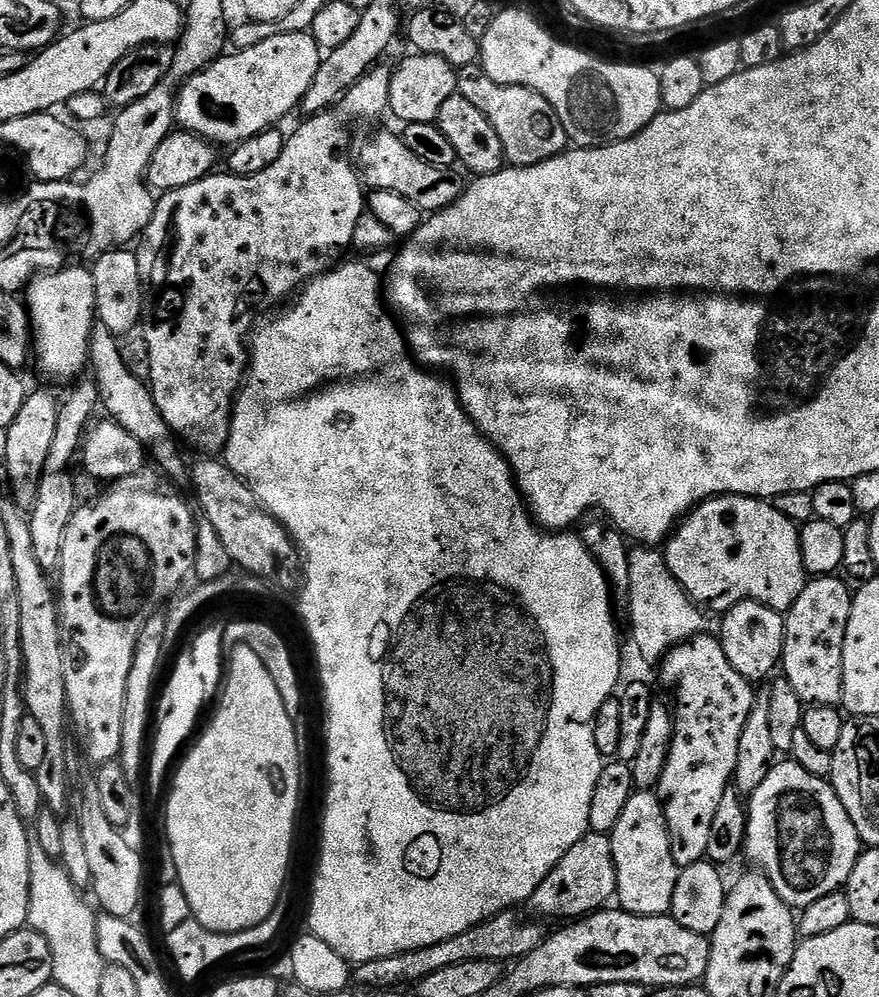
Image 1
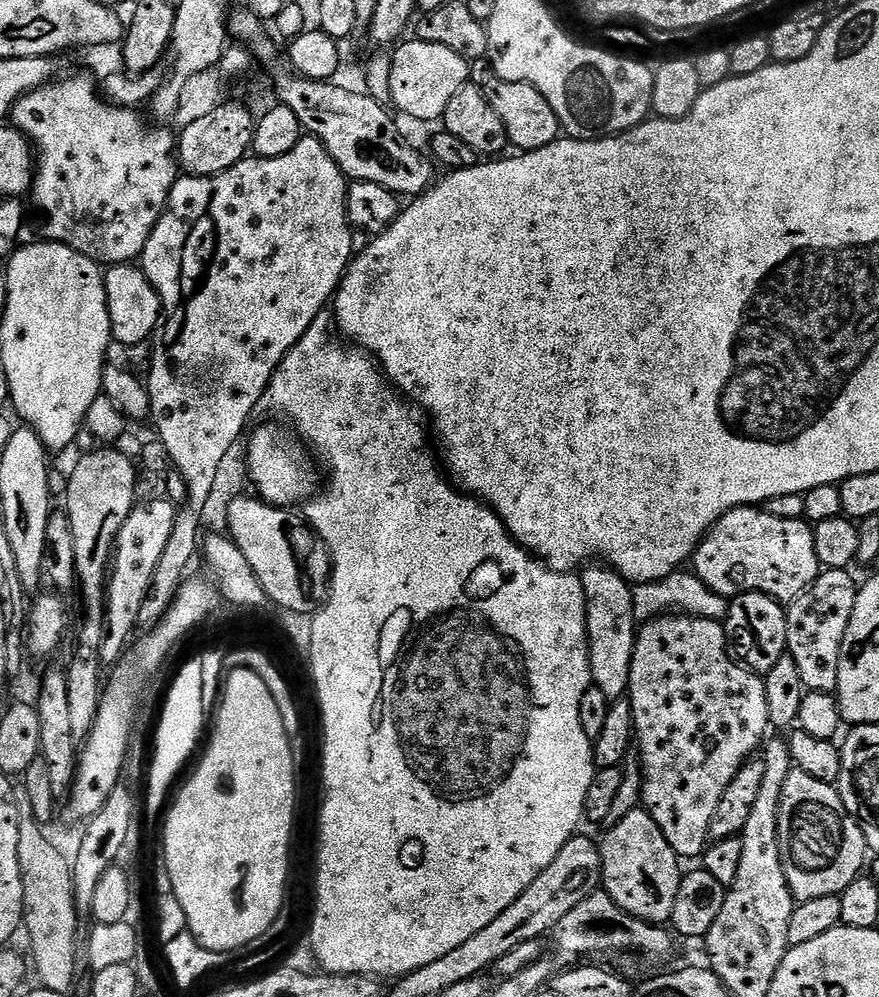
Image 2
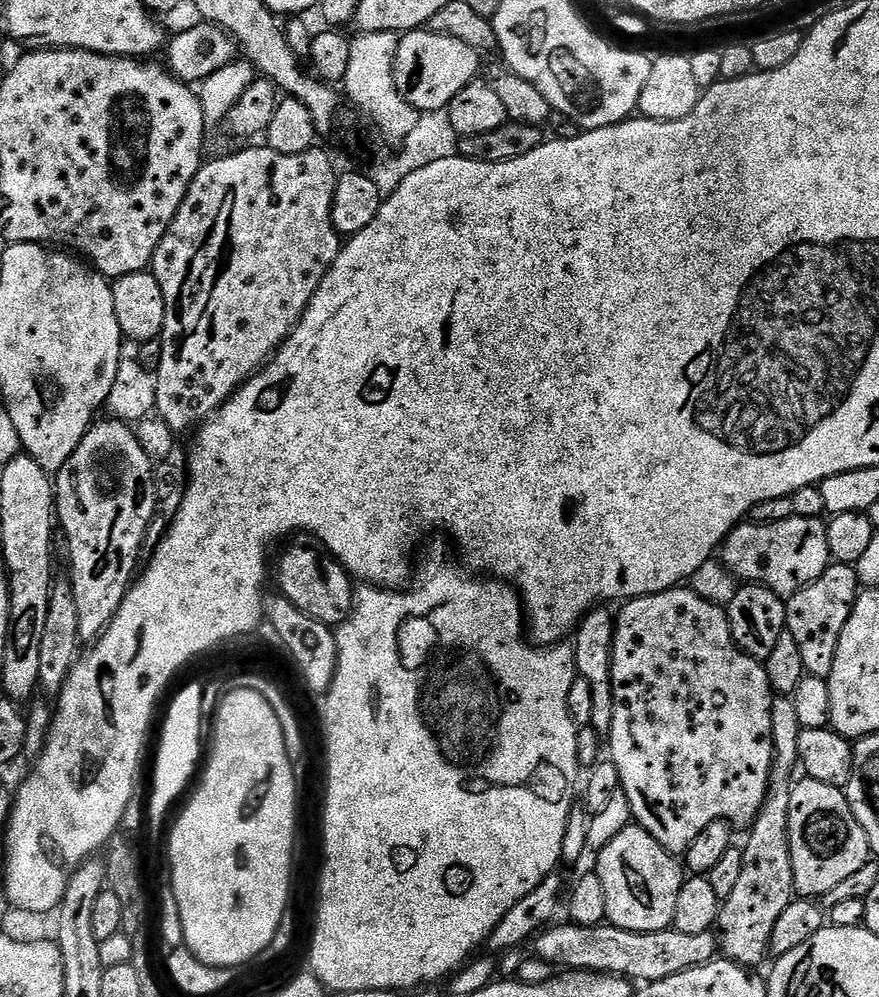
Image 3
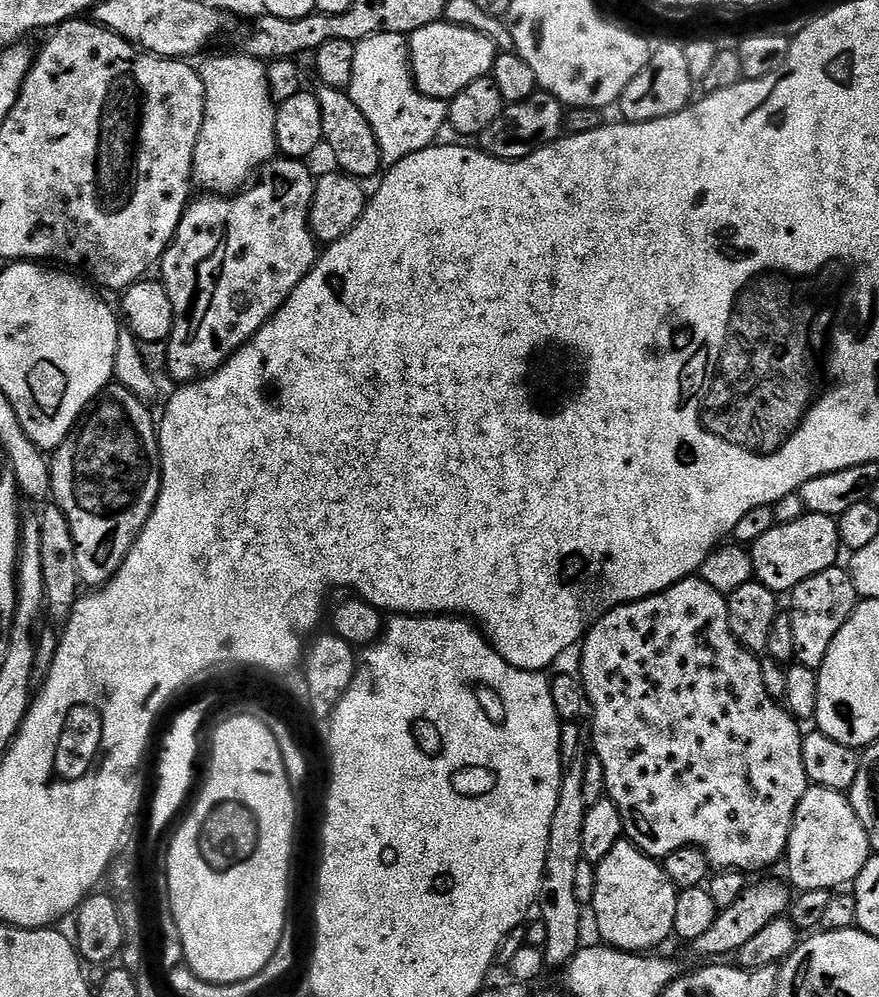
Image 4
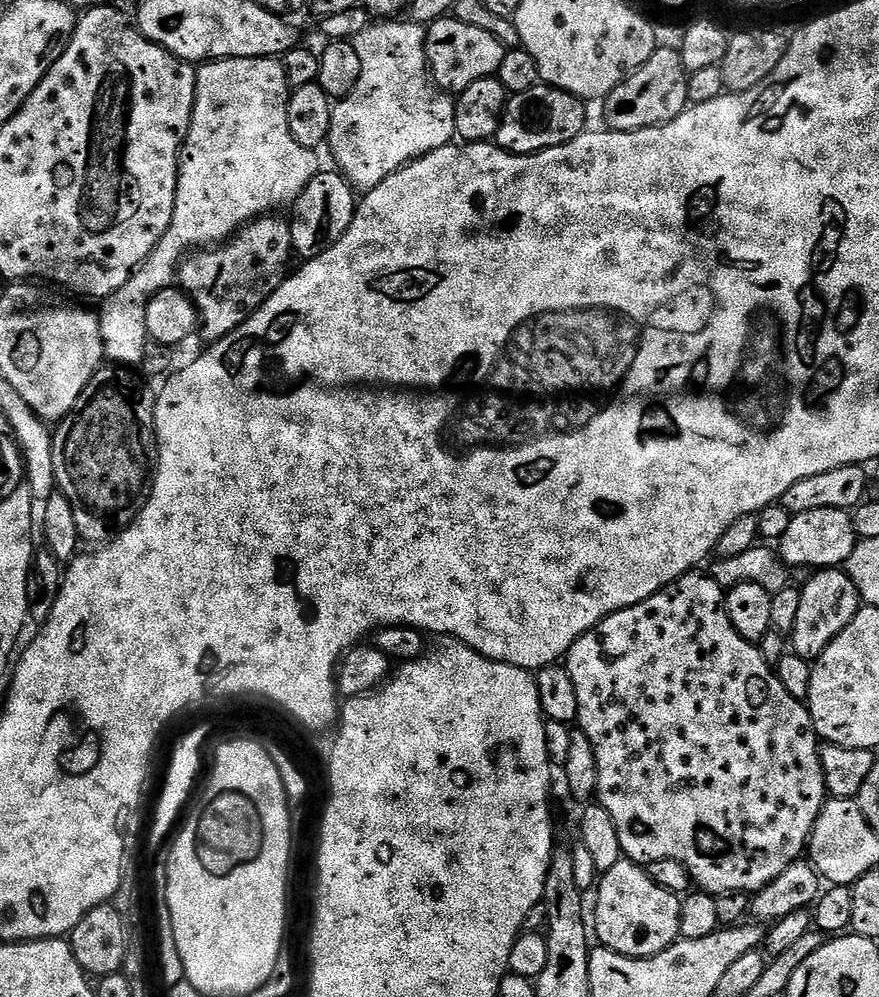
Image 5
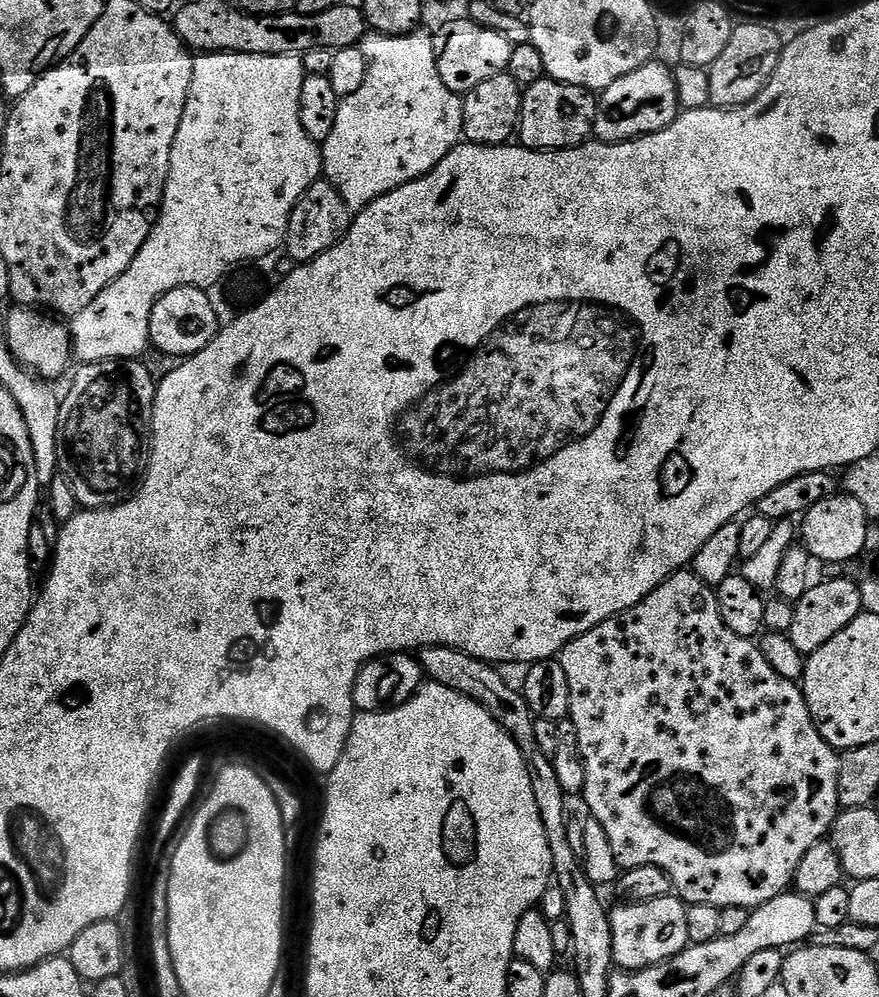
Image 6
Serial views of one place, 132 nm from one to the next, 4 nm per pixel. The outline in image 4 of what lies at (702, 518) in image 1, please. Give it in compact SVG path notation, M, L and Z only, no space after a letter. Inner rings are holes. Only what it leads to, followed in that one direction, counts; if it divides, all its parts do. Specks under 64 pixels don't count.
M807 513L798 522L777 524L766 530L758 542L750 545L752 553L752 574L762 586L777 594L791 593L806 578L822 574L822 570L837 567L836 560L842 555L840 535L836 520L822 514Z

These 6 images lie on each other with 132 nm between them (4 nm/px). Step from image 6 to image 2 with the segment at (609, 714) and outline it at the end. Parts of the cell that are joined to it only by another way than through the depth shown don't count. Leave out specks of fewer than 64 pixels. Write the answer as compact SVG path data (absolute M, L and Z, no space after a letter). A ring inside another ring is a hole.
M665 614L639 625L634 646L634 658L630 662L630 686L626 699L630 702L634 714L634 744L638 749L644 774L642 807L644 811L650 813L654 822L658 822L658 830L662 830L662 834L666 834L666 842L670 842L670 846L676 851L677 856L681 858L699 857L709 843L708 827L710 818L714 818L718 798L722 798L726 786L730 786L730 778L734 778L734 774L738 774L738 770L742 770L742 766L757 755L758 749L765 743L766 737L769 735L767 732L770 732L770 725L766 710L764 681L757 673L751 672L734 659L728 650L728 639L721 621L683 614Z

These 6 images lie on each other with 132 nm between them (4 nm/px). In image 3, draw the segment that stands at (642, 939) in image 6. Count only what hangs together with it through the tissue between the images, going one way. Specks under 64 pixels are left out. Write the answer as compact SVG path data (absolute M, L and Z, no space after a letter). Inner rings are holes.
M633 822L595 857L594 875L602 882L606 920L627 932L663 932L672 928L678 890L686 879L681 861Z

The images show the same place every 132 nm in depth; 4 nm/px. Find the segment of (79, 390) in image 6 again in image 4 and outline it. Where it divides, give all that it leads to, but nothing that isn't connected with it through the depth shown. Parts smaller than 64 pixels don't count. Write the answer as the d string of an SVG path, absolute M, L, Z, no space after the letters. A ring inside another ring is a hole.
M120 383L104 389L85 410L72 433L50 456L54 504L64 512L77 548L77 566L81 585L103 588L122 566L126 554L140 537L160 493L160 441L158 424L145 401L138 399Z

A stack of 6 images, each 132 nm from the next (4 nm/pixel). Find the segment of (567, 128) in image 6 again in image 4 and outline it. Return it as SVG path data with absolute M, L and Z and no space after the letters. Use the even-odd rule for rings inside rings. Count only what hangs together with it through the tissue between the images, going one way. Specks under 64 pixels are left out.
M543 90L517 104L505 107L504 113L478 137L478 147L487 156L499 160L521 160L533 156L538 150L548 148L561 139L564 128L565 105Z

